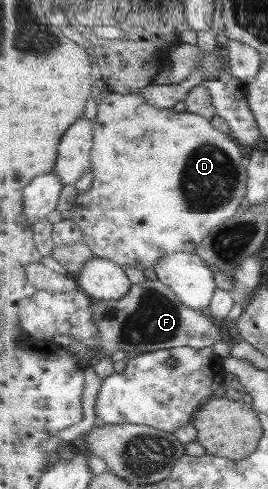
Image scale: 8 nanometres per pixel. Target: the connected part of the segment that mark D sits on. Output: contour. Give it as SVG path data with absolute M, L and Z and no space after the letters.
M110 91L105 98L97 103L97 119L94 122L93 135L94 146L91 155L93 161L92 177L95 177L95 183L93 183L95 187L85 195L85 201L83 201L83 195L77 197L77 203L73 207L73 221L82 229L84 235L82 241L92 249L94 257L114 261L124 268L126 265L138 267L151 274L153 267L162 260L164 255L172 255L178 251L196 252L198 245L210 235L212 229L242 212L241 201L243 201L243 197L247 196L249 190L246 150L230 133L225 134L223 131L215 129L211 125L210 118L187 110L177 112L173 108L159 109L147 102L139 92L122 94Z

